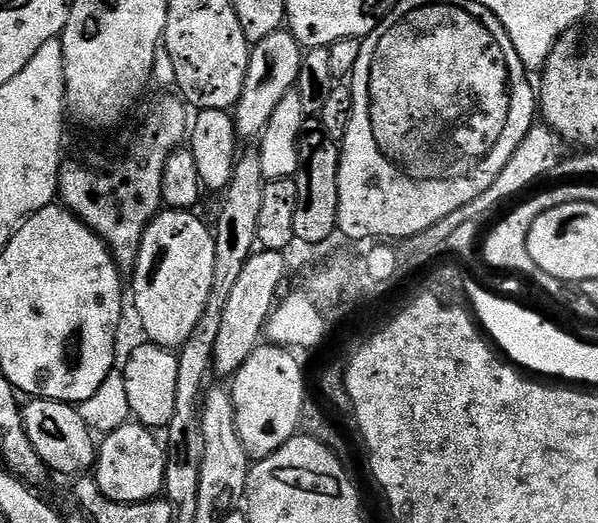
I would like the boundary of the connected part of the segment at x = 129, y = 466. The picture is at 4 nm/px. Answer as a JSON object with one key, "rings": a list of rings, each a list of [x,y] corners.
{"rings":[[[126,423],[98,442],[93,476],[106,500],[119,501],[122,505],[135,505],[139,501],[158,498],[164,492],[167,454],[160,438],[158,441],[155,437],[158,436],[146,425]]]}

